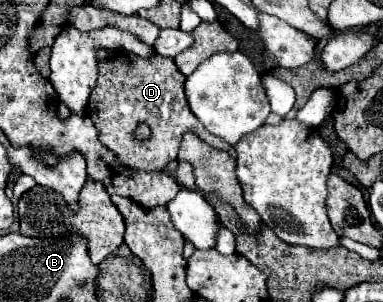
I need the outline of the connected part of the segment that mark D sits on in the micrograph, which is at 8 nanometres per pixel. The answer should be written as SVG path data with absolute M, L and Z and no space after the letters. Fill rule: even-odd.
M116 50L98 66L100 66L98 84L90 94L86 114L92 118L98 130L98 140L104 146L108 146L116 154L120 164L124 164L126 168L142 170L142 172L164 170L164 166L170 160L176 160L180 140L186 132L196 134L212 148L226 150L226 152L232 148L228 142L210 134L200 124L200 120L192 114L184 94L186 76L176 68L172 58L164 58L156 54L146 60L132 52ZM142 122L150 126L152 136L146 142L136 142L134 130Z

